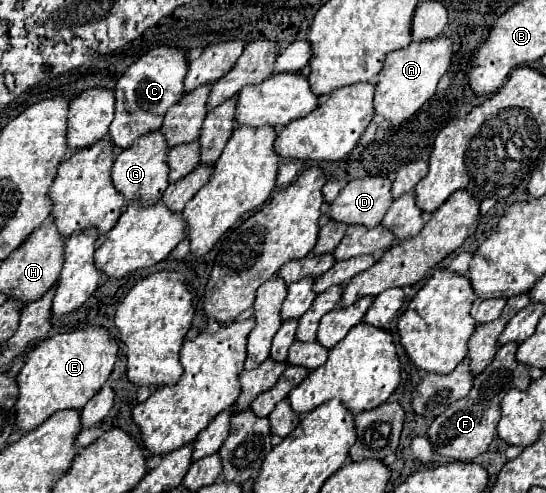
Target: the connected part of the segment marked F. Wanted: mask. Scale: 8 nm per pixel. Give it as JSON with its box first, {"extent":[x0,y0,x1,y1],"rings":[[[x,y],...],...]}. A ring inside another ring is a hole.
{"extent":[428,343,530,461],"rings":[[[508,343],[498,349],[494,361],[474,377],[474,385],[470,393],[452,403],[442,415],[438,415],[430,427],[428,427],[428,441],[434,449],[434,453],[454,459],[454,461],[472,461],[484,451],[488,451],[492,439],[496,437],[496,423],[500,419],[500,401],[508,393],[510,387],[518,389],[528,389],[530,377],[528,377],[528,367],[516,361],[516,343]]]}

